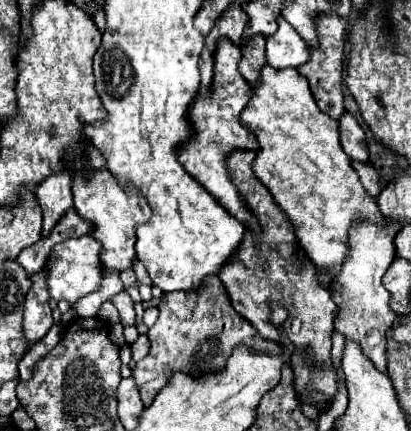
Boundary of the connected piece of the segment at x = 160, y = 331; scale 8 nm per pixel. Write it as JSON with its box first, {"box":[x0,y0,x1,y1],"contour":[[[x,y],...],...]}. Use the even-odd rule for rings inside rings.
{"box":[132,276,282,406],"contour":[[[208,276],[202,280],[202,286],[194,292],[170,292],[162,296],[160,316],[154,326],[148,328],[150,350],[132,370],[132,378],[138,384],[140,398],[144,406],[150,406],[160,388],[170,380],[176,370],[188,372],[192,376],[202,376],[206,372],[218,370],[224,366],[226,358],[232,354],[236,344],[246,344],[254,352],[280,354],[282,348],[258,334],[258,330],[244,320],[230,304],[226,290],[218,276]]]}

